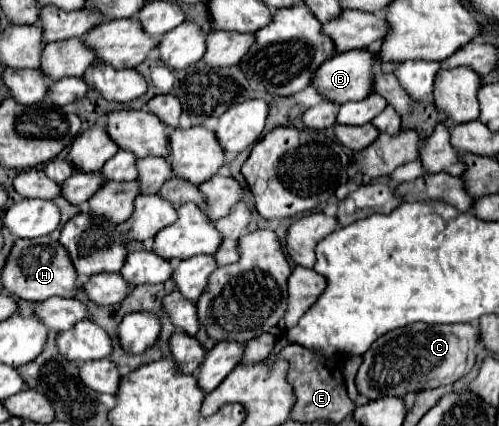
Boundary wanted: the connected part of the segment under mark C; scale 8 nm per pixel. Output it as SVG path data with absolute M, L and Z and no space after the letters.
M412 324L400 330L392 330L380 336L364 354L364 362L356 374L358 394L366 400L378 400L386 396L404 396L408 392L420 392L454 384L468 374L476 362L476 326L472 324L448 324L428 326Z

